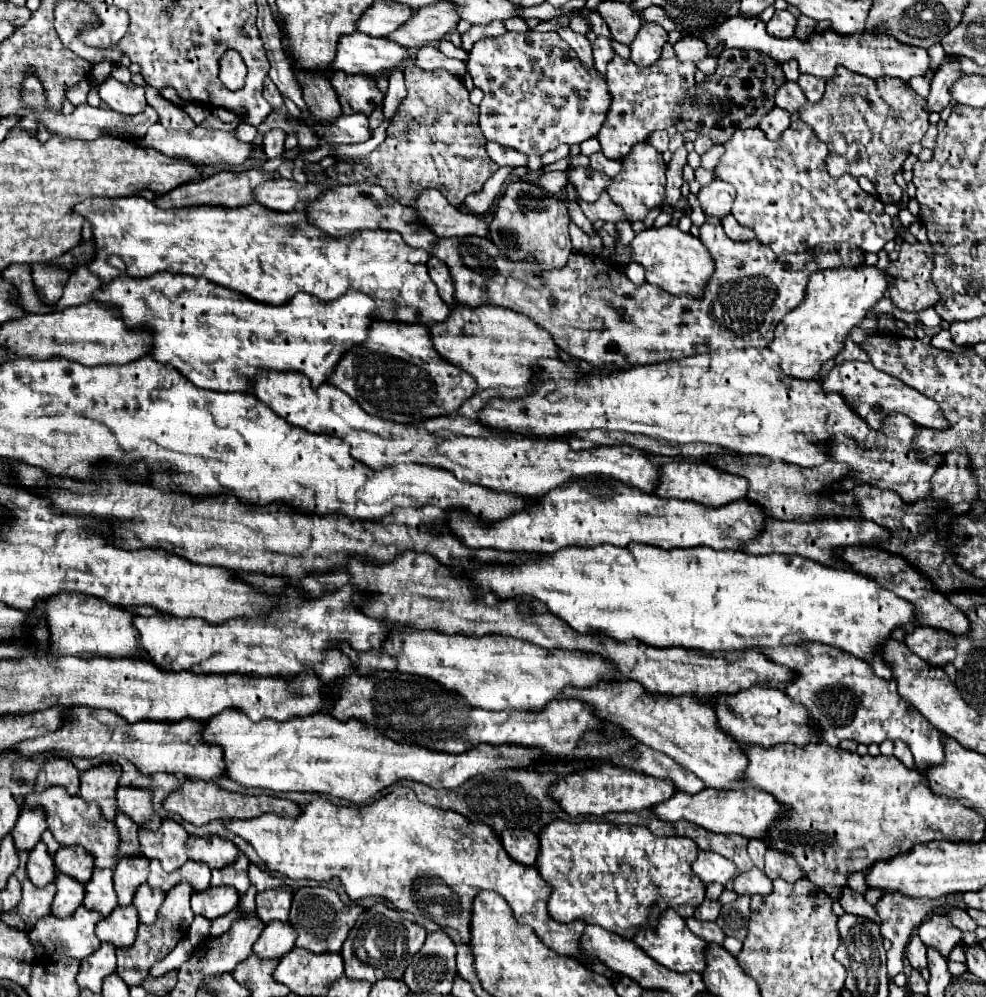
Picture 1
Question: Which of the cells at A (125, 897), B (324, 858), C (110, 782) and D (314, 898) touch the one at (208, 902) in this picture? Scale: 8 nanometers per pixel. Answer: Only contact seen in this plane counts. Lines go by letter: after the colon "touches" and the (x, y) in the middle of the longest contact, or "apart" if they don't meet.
A: apart
B: apart
C: apart
D: apart

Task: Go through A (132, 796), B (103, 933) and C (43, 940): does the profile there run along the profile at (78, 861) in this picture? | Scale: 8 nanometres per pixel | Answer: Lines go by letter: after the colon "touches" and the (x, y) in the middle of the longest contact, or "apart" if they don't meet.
A: apart
B: apart
C: apart

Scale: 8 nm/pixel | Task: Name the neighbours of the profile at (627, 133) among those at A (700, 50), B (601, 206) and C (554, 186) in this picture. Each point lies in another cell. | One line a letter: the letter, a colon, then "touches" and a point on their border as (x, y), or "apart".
A: touches (684, 62)
B: apart
C: apart

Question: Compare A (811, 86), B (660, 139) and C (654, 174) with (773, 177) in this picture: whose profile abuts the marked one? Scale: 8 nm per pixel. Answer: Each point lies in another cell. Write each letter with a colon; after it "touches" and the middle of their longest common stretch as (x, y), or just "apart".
A: apart
B: apart
C: apart

